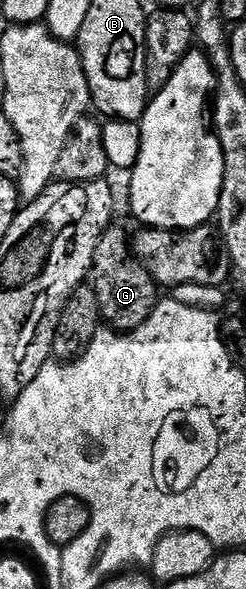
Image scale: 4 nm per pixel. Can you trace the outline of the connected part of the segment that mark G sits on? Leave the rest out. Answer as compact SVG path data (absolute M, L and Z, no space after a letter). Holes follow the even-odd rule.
M110 225L105 235L99 240L99 248L95 248L93 257L92 277L97 282L92 283L95 296L99 300L99 308L104 325L118 332L132 332L139 328L151 316L159 301L157 282L147 272L143 263L131 260L131 238L127 233ZM130 258L130 262L129 262Z

